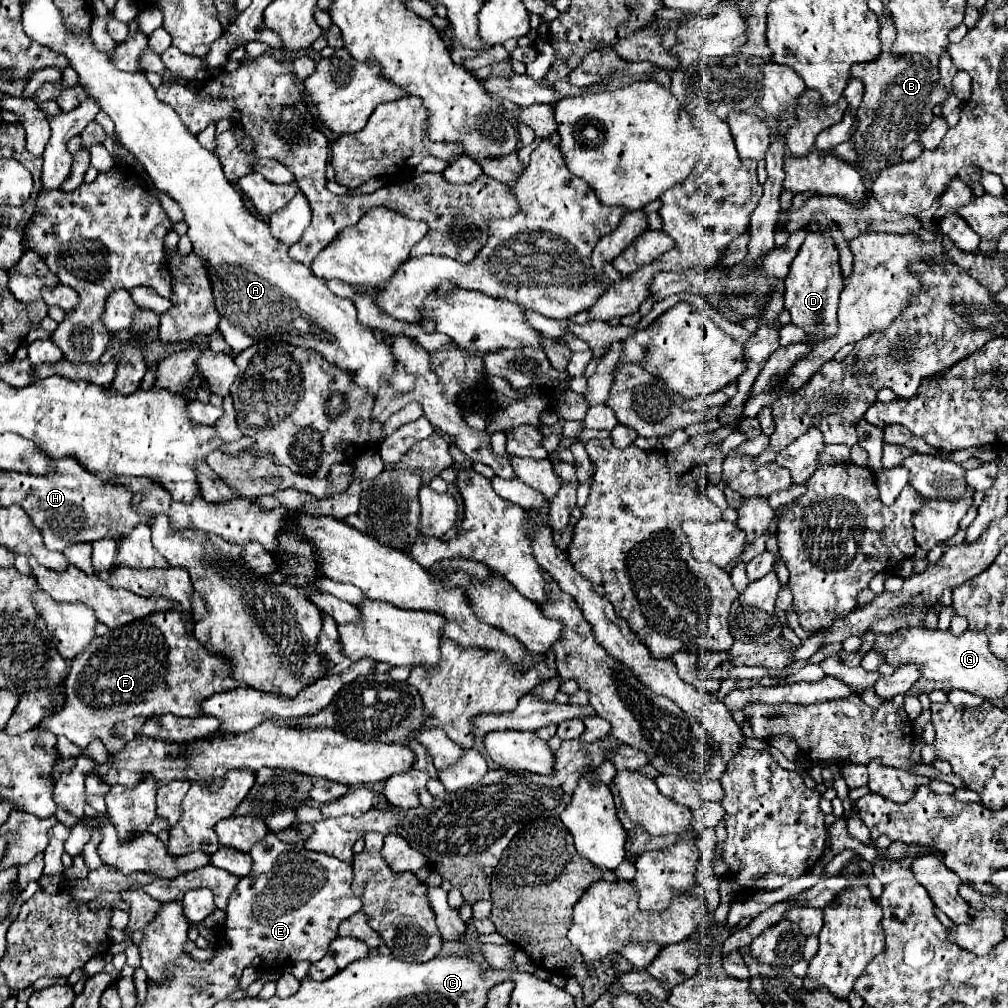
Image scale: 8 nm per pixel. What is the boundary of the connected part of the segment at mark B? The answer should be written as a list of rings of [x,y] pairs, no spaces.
[[[886,20],[882,24],[880,38],[882,54],[876,60],[868,64],[856,64],[850,70],[850,78],[858,78],[864,82],[864,98],[856,114],[858,128],[850,136],[850,144],[858,154],[856,164],[866,176],[878,174],[882,166],[902,162],[904,146],[920,138],[920,134],[934,118],[932,108],[946,98],[946,90],[938,84],[938,68],[930,66],[926,58],[904,58],[892,54],[892,42],[896,38],[896,32],[892,30],[892,20]]]

